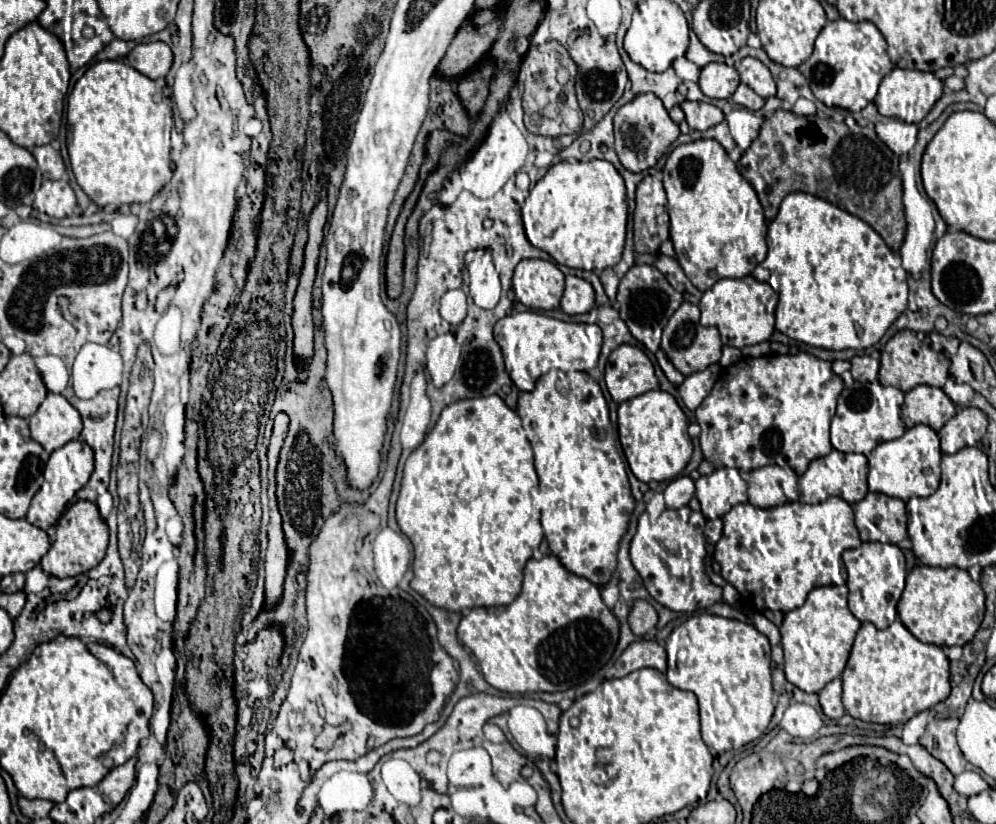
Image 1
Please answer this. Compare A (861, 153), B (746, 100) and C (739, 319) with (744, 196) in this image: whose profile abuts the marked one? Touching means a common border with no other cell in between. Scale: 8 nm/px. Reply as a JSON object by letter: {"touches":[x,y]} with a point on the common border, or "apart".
{"A":{"touches":[755,192]},"B":"apart","C":{"touches":[727,277]}}

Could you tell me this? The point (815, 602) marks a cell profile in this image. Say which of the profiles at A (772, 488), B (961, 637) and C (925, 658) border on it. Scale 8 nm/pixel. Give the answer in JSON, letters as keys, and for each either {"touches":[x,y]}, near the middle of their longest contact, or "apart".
{"A":"apart","B":"apart","C":{"touches":[850,650]}}

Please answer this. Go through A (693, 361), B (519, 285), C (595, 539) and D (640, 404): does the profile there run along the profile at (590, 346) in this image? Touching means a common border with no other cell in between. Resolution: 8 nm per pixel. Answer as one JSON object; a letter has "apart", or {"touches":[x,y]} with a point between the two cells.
{"A":"apart","B":{"touches":[537,310]},"C":{"touches":[557,369]},"D":"apart"}

